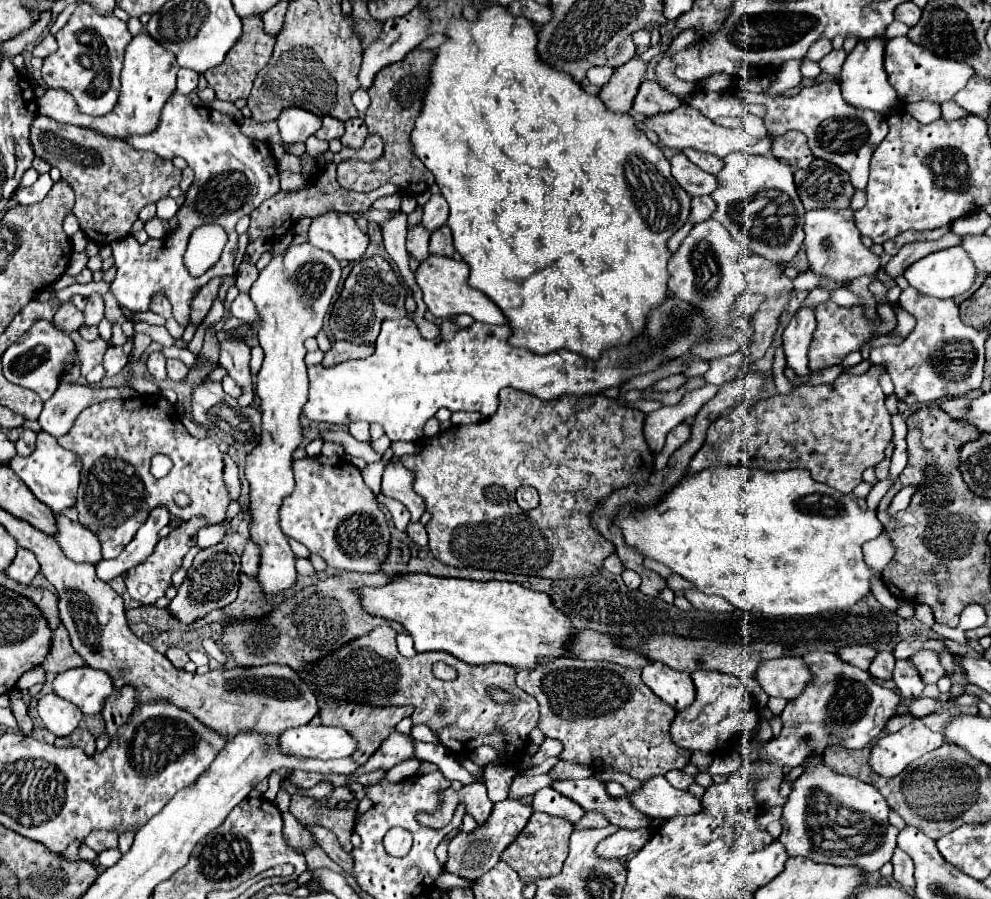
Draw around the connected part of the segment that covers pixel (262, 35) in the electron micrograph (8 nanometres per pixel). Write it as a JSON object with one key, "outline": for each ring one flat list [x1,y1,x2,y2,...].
{"outline":[[250,15,250,17,242,19,242,23,244,23,242,39,228,51,224,63,220,63,218,67,204,73,210,87,216,91,216,97,222,101,230,101,230,103,234,103,236,99,246,99,250,95,252,83,254,83,258,71,262,71,262,67,268,65,270,55,274,51,274,43,276,43,276,37,264,31,264,23,262,23,260,15]]}

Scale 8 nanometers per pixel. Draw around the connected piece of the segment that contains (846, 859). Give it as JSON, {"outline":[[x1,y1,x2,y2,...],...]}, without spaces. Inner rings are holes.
{"outline":[[812,753,804,761,804,773,792,783,792,793,784,805,782,813,782,835,778,837,790,857,808,857,820,863,858,867,864,875,876,873,884,863,890,861,896,847,898,829,888,823,888,803,886,799,868,783,854,779,850,775,840,775,824,763,820,753],[838,807,846,807,860,815,872,817,870,833,844,833,850,827,838,825]]}

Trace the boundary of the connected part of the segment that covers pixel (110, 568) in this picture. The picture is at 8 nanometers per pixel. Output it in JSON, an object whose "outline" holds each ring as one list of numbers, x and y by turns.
{"outline":[[154,507,154,509,156,511,148,515,144,525,138,529,136,537,126,545,126,549,116,559,102,561,100,565,96,565,96,573,102,581,110,581,126,573,128,569,142,563,154,551,160,529,170,523,170,511,166,511,166,507]]}

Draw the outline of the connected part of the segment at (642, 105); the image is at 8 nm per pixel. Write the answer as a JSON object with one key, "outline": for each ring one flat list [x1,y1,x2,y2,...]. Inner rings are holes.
{"outline":[[642,81,642,87,638,89,638,95,634,99,634,111,642,113,642,115,656,115,662,111,672,111,678,109,682,105,682,101,668,93,664,87,660,87,656,81]]}

